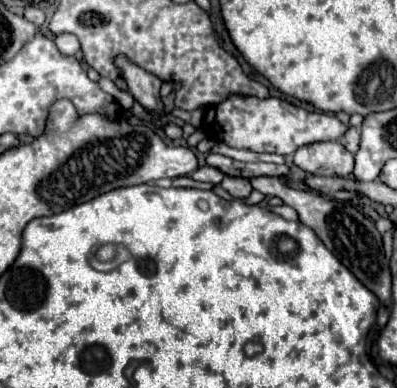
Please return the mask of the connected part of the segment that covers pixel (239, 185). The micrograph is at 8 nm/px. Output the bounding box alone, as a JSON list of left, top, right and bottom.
[221,176,251,200]

